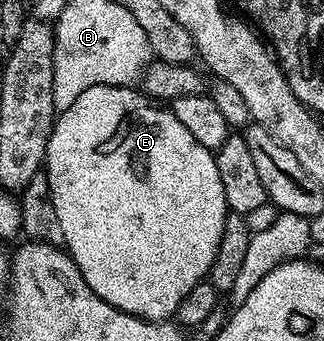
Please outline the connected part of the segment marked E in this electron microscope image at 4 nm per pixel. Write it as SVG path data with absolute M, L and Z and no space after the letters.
M95 85L87 89L87 93L79 93L73 104L54 118L53 132L45 150L43 172L49 182L50 199L59 221L64 250L75 261L79 273L83 273L83 281L87 281L87 285L91 285L93 292L103 297L103 301L115 305L115 309L123 313L150 321L172 320L179 309L179 301L183 301L183 297L187 297L187 293L191 293L191 289L195 289L195 285L202 283L208 276L223 237L227 208L223 197L223 181L219 181L216 154L191 137L191 129L179 122L173 110L150 99L140 90L132 86Z

